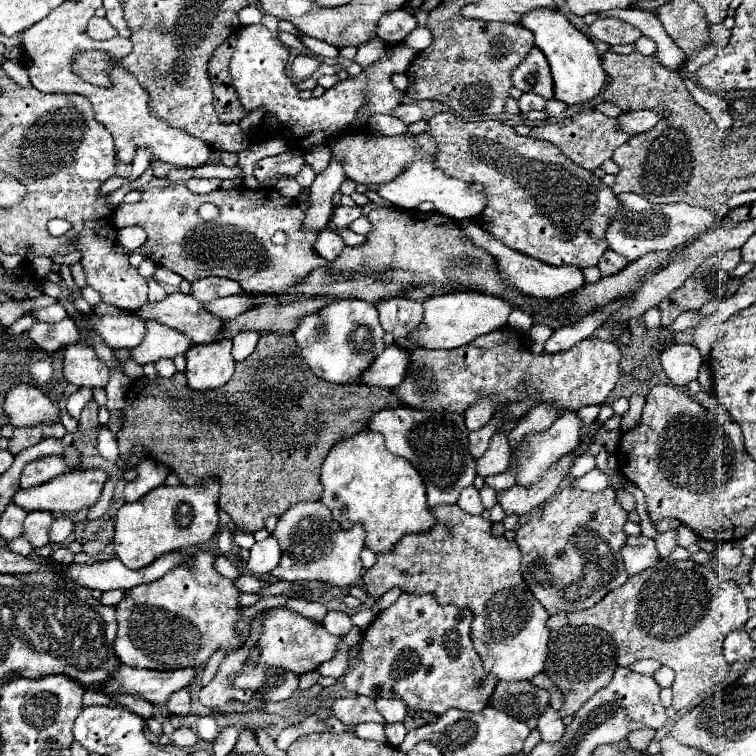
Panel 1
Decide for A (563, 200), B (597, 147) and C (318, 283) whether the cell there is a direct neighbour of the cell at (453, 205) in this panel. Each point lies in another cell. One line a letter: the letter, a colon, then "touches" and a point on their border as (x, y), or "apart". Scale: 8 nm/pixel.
A: touches (441, 168)
B: apart
C: touches (446, 216)

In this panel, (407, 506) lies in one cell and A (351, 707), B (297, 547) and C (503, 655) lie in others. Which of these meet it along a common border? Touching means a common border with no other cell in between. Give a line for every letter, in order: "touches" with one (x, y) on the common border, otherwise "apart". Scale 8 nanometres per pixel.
A: apart
B: touches (340, 525)
C: touches (412, 532)

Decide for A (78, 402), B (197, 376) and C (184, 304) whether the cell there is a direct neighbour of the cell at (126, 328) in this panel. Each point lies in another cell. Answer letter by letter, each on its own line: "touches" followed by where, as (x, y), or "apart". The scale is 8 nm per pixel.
A: apart
B: apart
C: touches (140, 318)

